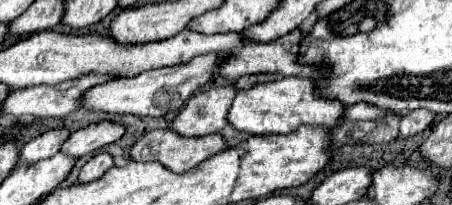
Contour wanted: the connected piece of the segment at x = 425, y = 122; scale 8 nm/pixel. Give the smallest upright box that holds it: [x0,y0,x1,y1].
[398,110,436,138]

